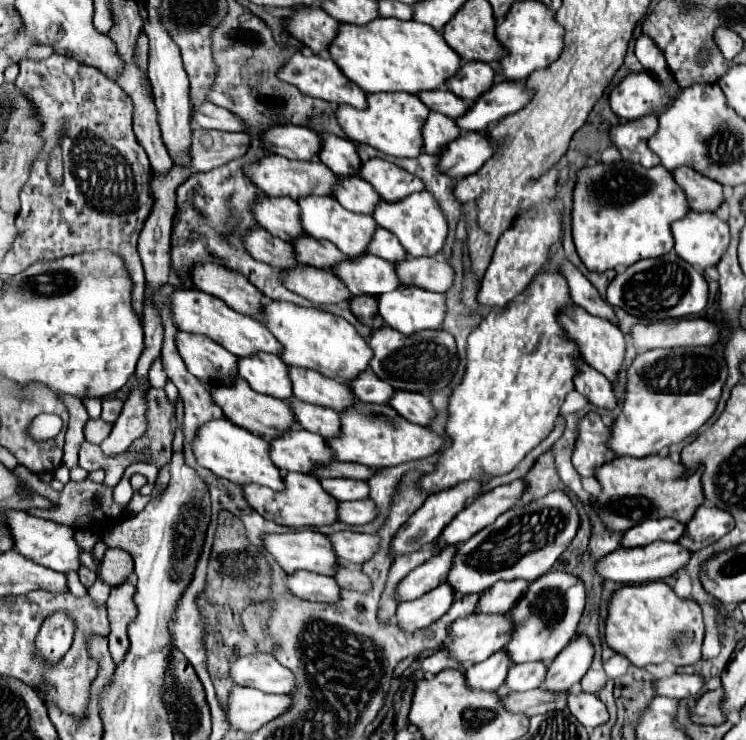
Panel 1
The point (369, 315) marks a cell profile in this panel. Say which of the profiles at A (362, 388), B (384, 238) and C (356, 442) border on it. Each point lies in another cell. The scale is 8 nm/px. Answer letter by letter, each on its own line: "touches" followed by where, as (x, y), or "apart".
A: apart
B: apart
C: apart

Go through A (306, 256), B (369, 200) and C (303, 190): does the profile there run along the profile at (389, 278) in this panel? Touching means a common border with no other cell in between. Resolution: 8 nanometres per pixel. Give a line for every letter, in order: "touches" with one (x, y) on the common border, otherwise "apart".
A: touches (339, 262)
B: apart
C: apart

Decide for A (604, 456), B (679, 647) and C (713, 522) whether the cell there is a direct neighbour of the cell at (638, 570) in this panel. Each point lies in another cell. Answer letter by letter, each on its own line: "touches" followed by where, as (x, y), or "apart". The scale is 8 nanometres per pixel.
A: apart
B: touches (644, 583)
C: touches (685, 547)

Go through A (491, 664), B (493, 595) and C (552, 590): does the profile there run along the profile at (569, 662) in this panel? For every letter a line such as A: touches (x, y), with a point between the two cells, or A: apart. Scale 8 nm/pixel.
A: apart
B: apart
C: touches (563, 648)

